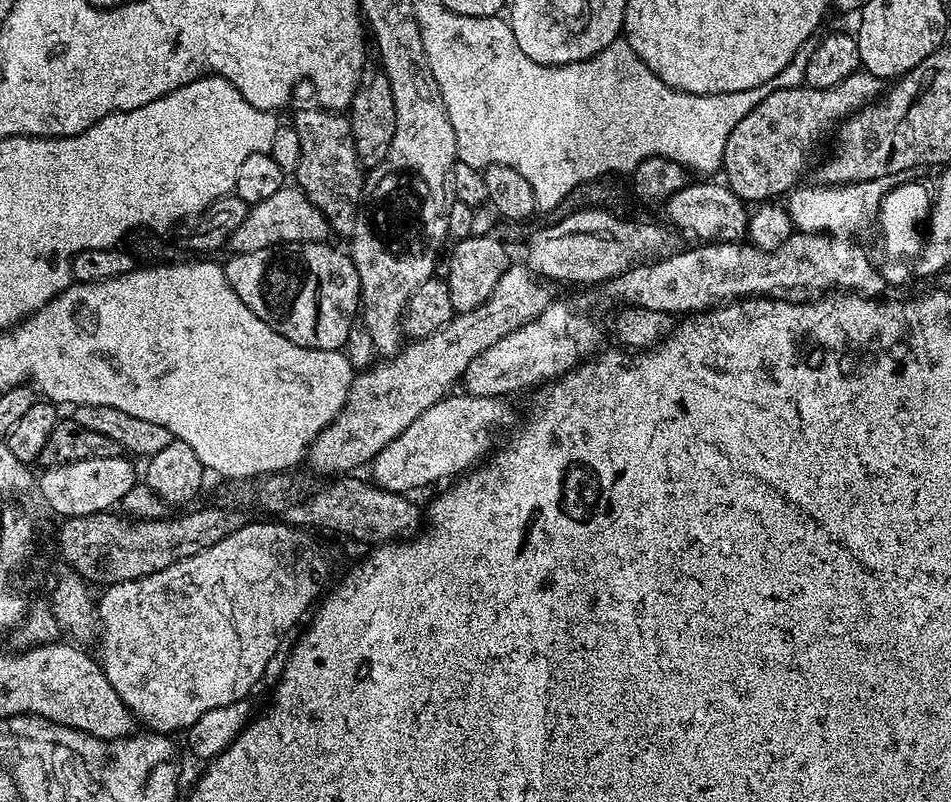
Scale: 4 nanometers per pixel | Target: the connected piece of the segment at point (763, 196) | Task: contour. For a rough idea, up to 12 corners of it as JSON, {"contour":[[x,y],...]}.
{"contour":[[863,70],[769,92],[726,142],[745,202],[801,183],[816,143],[881,95]]}

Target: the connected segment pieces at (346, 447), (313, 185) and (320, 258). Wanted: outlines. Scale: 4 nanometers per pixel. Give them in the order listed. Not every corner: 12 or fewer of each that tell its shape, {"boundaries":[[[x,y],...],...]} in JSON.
{"boundaries":[[[513,263],[474,310],[353,375],[308,447],[316,472],[372,461],[498,338],[553,303]],[[313,106],[290,124],[295,183],[351,237],[366,176],[351,119]],[[328,242],[229,255],[226,282],[298,346],[343,349],[358,270]]]}

